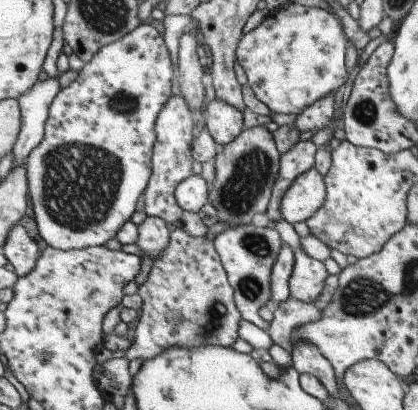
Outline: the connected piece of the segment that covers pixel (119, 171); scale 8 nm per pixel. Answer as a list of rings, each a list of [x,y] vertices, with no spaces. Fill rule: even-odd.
[[[138,24],[132,31],[119,38],[118,40],[102,46],[98,52],[90,59],[90,62],[84,63],[84,67],[78,74],[78,77],[68,87],[63,88],[57,97],[52,101],[49,108],[49,115],[45,124],[45,133],[42,142],[34,148],[27,156],[27,179],[32,200],[32,210],[34,210],[34,218],[39,230],[39,234],[48,247],[54,247],[63,251],[72,249],[85,249],[88,247],[102,246],[114,238],[116,233],[128,220],[136,210],[138,198],[148,186],[153,168],[152,155],[153,146],[157,137],[154,127],[158,113],[163,109],[164,103],[172,95],[172,77],[174,70],[172,69],[172,60],[168,48],[164,43],[163,33],[149,24]]]

